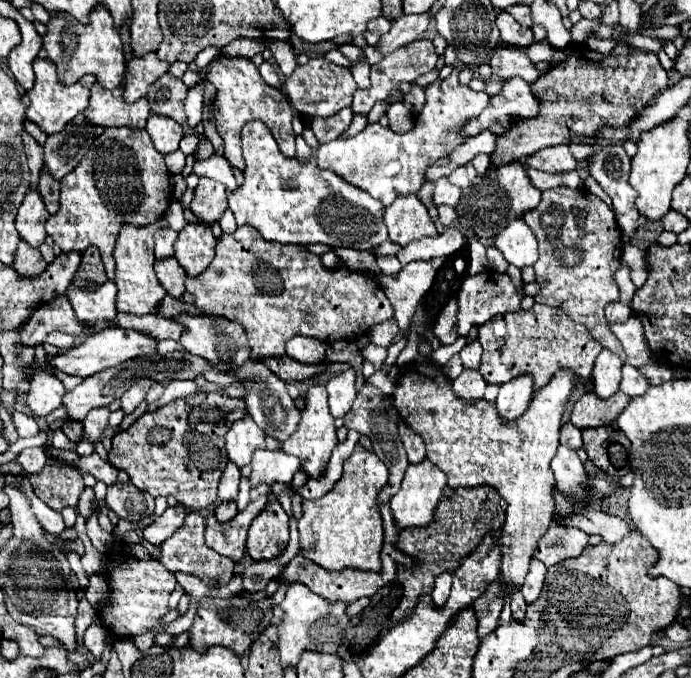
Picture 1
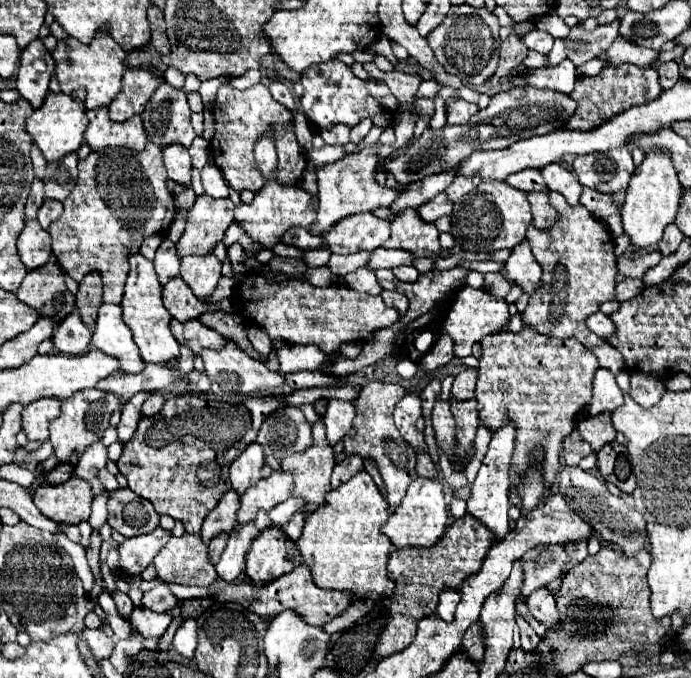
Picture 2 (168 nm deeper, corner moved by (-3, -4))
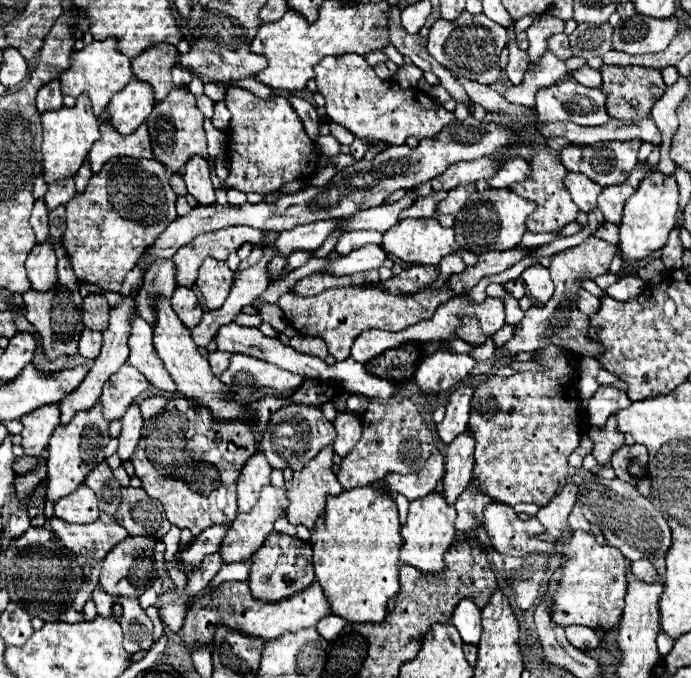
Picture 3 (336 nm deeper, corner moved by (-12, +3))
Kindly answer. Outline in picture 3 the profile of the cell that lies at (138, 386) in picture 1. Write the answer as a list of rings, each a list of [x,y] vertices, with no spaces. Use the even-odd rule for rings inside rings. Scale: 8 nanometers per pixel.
[[[132,403],[126,411],[126,415],[122,417],[122,433],[120,433],[120,447],[118,447],[118,455],[122,461],[128,461],[132,457],[132,451],[136,449],[138,441],[140,441],[140,431],[142,431],[142,415],[140,415],[140,407],[138,403]]]

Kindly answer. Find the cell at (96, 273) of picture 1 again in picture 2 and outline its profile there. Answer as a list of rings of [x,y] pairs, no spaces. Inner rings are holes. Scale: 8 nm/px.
[[[87,274],[79,282],[79,292],[77,292],[77,310],[81,316],[81,322],[93,330],[95,328],[95,318],[97,310],[101,306],[101,276],[97,274]]]

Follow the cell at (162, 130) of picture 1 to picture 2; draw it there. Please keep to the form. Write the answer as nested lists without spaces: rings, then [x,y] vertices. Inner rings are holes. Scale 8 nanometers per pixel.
[[[167,146],[167,150],[163,150],[163,160],[165,160],[169,178],[173,182],[189,188],[191,186],[191,168],[193,168],[189,152],[183,146]]]

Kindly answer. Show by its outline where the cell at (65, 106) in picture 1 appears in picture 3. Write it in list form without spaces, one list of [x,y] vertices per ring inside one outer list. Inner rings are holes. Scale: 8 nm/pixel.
[[[76,103],[74,107],[62,107],[60,111],[50,111],[42,115],[42,127],[44,127],[44,141],[42,141],[42,155],[44,155],[44,179],[48,183],[76,175],[80,165],[84,163],[90,147],[94,141],[100,139],[98,131],[98,119],[90,105]]]

